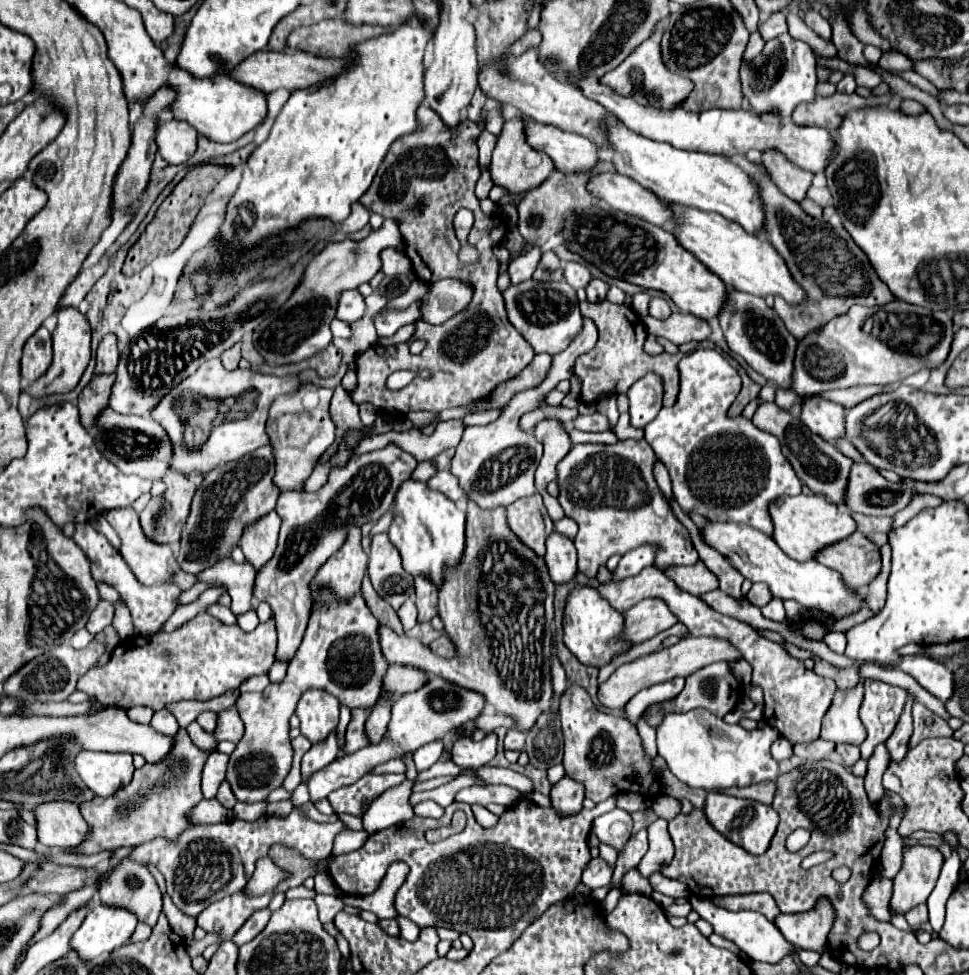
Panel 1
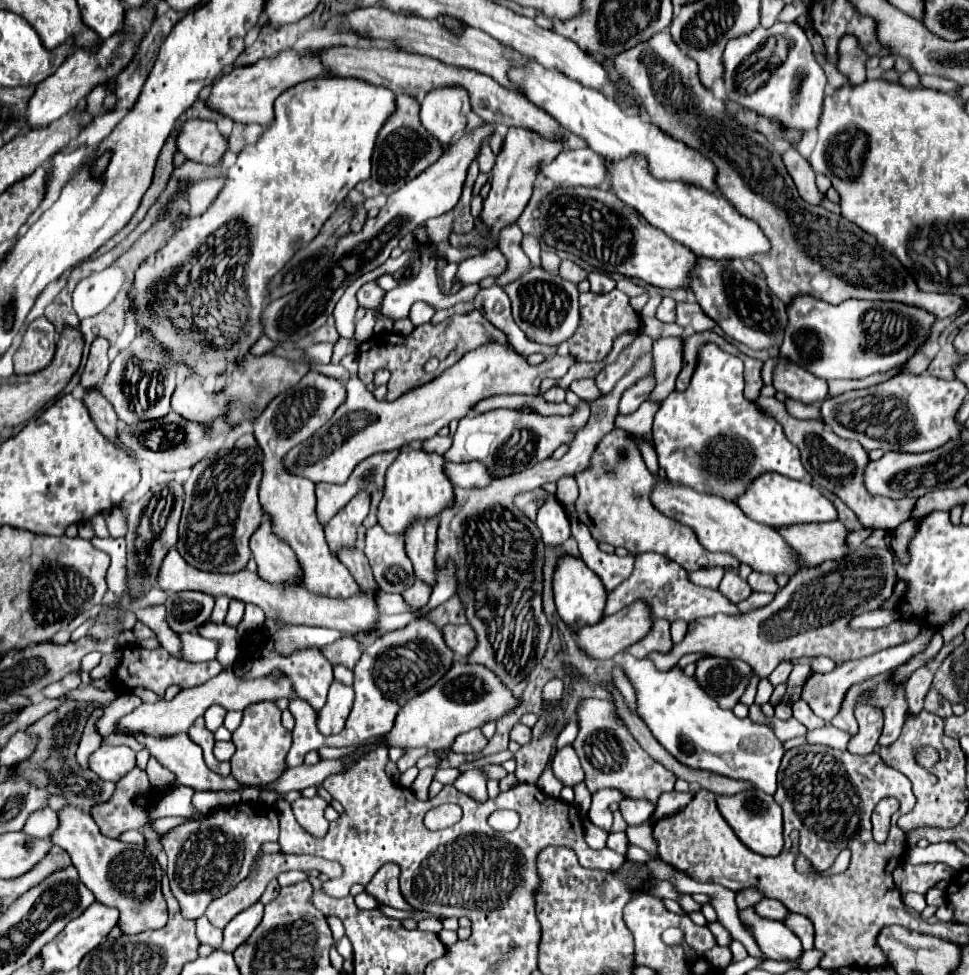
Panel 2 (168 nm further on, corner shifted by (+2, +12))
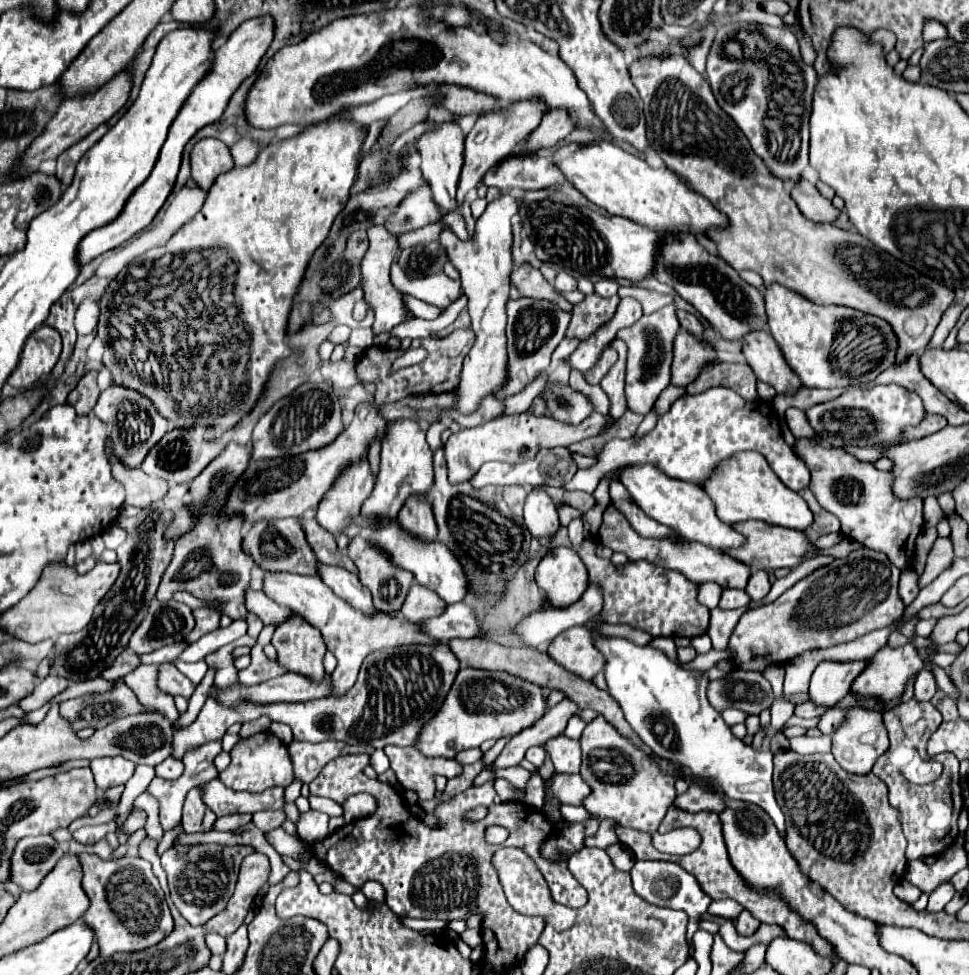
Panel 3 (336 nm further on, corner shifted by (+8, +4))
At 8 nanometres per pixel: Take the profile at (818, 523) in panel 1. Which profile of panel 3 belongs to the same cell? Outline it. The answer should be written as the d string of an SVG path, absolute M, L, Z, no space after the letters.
M738 452L726 462L722 462L714 476L706 482L704 490L716 504L716 514L720 520L726 524L738 524L746 520L762 520L768 524L784 526L784 528L794 528L794 530L806 530L812 522L814 516L804 502L804 498L786 488L778 476L770 470L766 458L758 452Z

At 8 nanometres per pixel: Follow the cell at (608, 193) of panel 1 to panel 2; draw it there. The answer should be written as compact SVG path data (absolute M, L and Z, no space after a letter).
M592 148L560 152L550 164L540 166L540 174L554 180L556 184L592 186L608 190L606 160Z

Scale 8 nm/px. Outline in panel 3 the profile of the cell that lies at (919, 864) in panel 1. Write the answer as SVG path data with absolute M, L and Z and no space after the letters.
M900 880L896 886L894 886L894 894L900 898L900 900L904 900L904 902L908 902L908 904L912 904L912 902L916 902L918 898L920 898L920 888L916 888L916 886L912 886L910 882L906 882L906 880Z

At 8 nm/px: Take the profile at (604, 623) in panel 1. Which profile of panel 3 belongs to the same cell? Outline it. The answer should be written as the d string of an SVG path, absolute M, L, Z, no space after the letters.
M556 548L540 560L536 584L546 592L550 606L566 608L582 598L582 592L588 588L588 572L572 548Z

